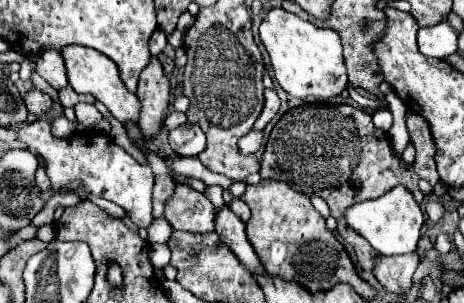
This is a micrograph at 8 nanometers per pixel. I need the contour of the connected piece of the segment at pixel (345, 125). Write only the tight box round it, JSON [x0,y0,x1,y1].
[261,103,439,271]

